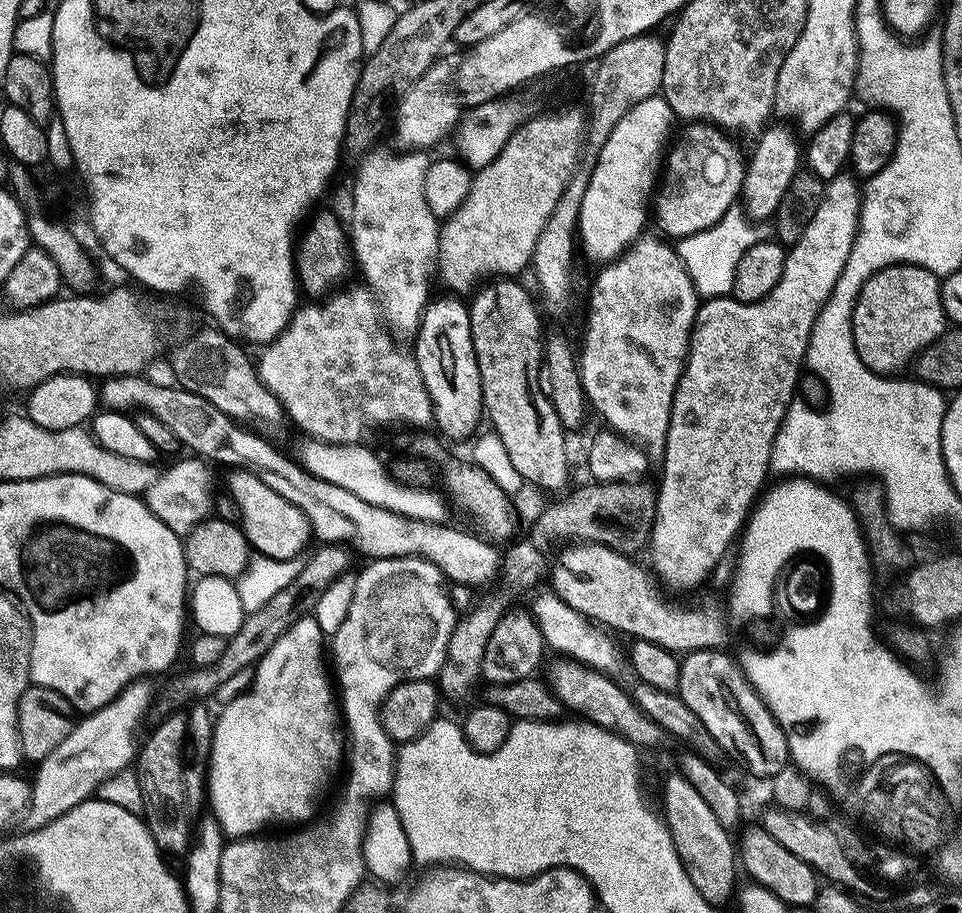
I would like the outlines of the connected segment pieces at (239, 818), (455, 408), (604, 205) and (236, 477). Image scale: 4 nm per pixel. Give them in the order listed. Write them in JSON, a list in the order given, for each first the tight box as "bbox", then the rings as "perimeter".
[{"bbox":[207,614,346,841],"perimeter":[[[309,614],[296,621],[296,625],[260,659],[259,664],[254,669],[252,677],[252,687],[248,691],[237,696],[236,699],[223,705],[224,713],[218,716],[215,721],[215,736],[213,738],[212,759],[210,765],[210,775],[207,778],[207,799],[212,802],[211,815],[220,826],[221,832],[225,837],[233,841],[245,838],[256,838],[267,828],[272,828],[275,824],[296,824],[292,826],[304,826],[317,819],[316,799],[328,788],[328,783],[332,780],[332,775],[340,768],[340,763],[346,760],[346,732],[342,727],[342,708],[338,703],[338,692],[334,687],[333,677],[330,675],[330,668],[324,665],[324,656],[326,660],[326,637],[322,626],[318,626],[315,615]]]},{"bbox":[414,297,486,441],"perimeter":[[[437,297],[426,307],[420,332],[414,341],[414,355],[433,403],[434,424],[436,428],[440,427],[439,435],[445,441],[471,441],[481,431],[480,419],[483,421],[486,416],[482,377],[472,338],[469,307],[460,301],[463,299],[449,297]]]},{"bbox":[578,96,677,266],"perimeter":[[[662,96],[654,99],[647,99],[646,102],[639,103],[634,110],[630,111],[625,118],[622,118],[622,122],[616,128],[614,134],[610,134],[610,142],[606,142],[606,146],[599,152],[598,160],[600,165],[595,165],[592,173],[592,181],[590,186],[586,190],[586,202],[582,202],[582,214],[580,215],[580,230],[578,233],[579,239],[582,241],[582,252],[589,256],[590,259],[596,263],[596,266],[607,266],[620,259],[637,240],[641,239],[645,235],[644,227],[647,226],[648,220],[650,224],[650,201],[653,199],[654,193],[658,188],[658,181],[662,176],[662,169],[666,164],[666,153],[670,148],[670,141],[673,139],[672,136],[672,124],[677,123],[676,115],[674,110],[670,109],[670,106]]]},{"bbox":[228,469,313,561],"perimeter":[[[235,469],[228,482],[230,496],[242,518],[240,527],[253,551],[276,561],[299,559],[313,541],[312,524],[293,503],[279,497],[254,473]]]}]

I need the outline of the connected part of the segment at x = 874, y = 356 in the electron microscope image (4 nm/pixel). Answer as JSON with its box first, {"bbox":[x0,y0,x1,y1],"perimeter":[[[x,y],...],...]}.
{"bbox":[854,264,946,378],"perimeter":[[[901,264],[894,268],[887,268],[885,272],[879,272],[862,290],[862,294],[856,303],[854,310],[854,346],[858,350],[858,358],[871,372],[885,374],[892,378],[904,367],[911,365],[913,361],[935,343],[946,331],[946,317],[944,303],[940,294],[941,277],[925,268],[915,268],[912,264]]]}

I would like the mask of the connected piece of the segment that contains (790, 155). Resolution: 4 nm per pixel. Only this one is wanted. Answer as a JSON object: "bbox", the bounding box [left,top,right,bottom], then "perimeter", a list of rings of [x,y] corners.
{"bbox":[742,126,802,222],"perimeter":[[[788,126],[772,127],[765,127],[759,133],[757,140],[760,141],[752,152],[752,161],[749,159],[744,169],[742,207],[753,222],[771,221],[775,217],[778,206],[782,206],[782,198],[786,198],[786,190],[790,190],[790,182],[802,171],[802,144],[796,141],[797,133]]]}

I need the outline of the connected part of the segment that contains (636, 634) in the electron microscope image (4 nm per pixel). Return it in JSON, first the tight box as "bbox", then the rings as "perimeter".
{"bbox":[550,544,728,654],"perimeter":[[[581,544],[568,546],[560,556],[560,564],[553,563],[550,571],[551,591],[561,596],[578,614],[613,633],[625,632],[637,641],[654,643],[675,654],[723,649],[728,638],[728,616],[723,606],[716,600],[706,600],[699,608],[675,608],[663,596],[661,585],[650,575],[647,567],[639,568],[637,561],[623,556],[601,544]]]}

